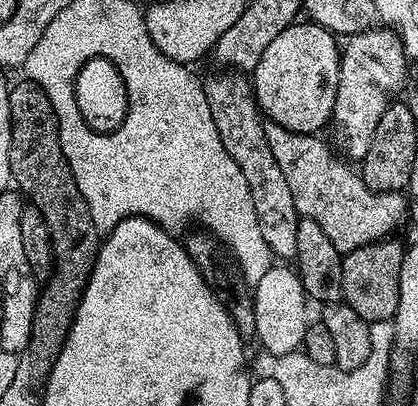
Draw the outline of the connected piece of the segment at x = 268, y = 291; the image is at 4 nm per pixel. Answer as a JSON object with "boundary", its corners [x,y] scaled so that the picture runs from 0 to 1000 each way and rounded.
{"boundary":[[[679,645],[653,648],[651,660],[636,665],[634,680],[605,707],[603,732],[612,796],[610,835],[622,837],[620,855],[658,877],[682,877],[711,865],[725,850],[727,825],[742,796],[742,741],[727,722],[718,675],[706,658]]]}

